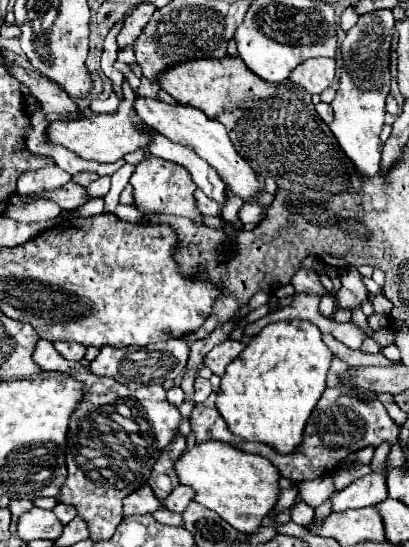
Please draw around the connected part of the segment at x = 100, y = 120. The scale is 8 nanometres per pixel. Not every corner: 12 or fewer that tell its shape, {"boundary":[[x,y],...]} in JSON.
{"boundary":[[133,107],[55,121],[47,131],[79,157],[115,163],[149,145]]}

